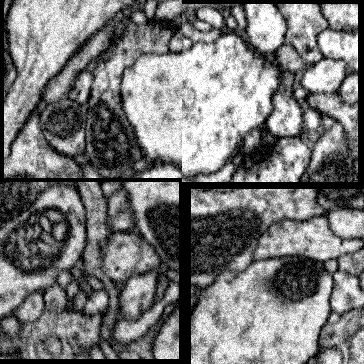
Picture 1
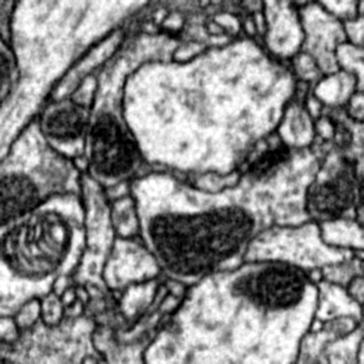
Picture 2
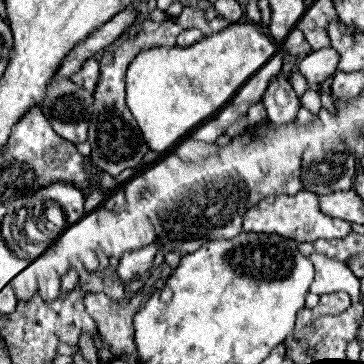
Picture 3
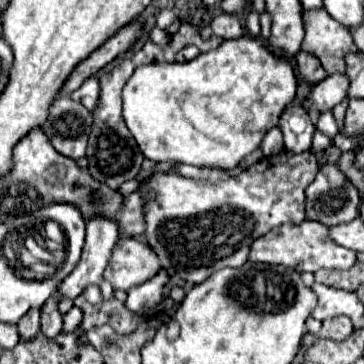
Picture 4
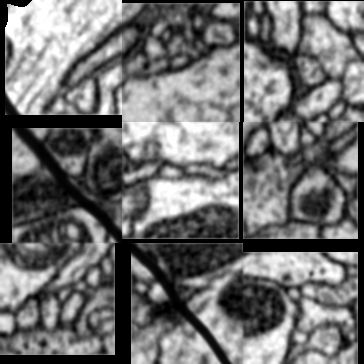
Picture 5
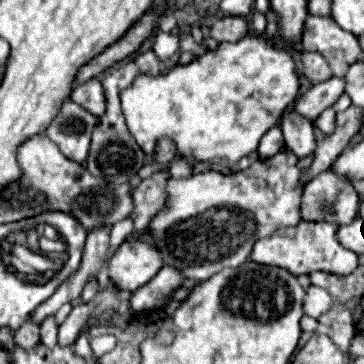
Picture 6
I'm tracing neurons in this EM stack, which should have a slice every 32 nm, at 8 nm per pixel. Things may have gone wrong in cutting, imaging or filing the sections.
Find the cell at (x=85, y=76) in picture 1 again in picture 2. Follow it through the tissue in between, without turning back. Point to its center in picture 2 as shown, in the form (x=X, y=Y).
(x=84, y=97)

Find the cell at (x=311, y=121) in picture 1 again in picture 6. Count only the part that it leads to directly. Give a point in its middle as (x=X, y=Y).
(x=326, y=121)

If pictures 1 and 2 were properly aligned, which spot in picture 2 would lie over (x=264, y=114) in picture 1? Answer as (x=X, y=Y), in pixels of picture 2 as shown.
(x=275, y=122)

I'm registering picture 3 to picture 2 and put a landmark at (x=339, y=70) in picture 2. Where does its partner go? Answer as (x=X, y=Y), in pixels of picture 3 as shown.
(x=326, y=45)

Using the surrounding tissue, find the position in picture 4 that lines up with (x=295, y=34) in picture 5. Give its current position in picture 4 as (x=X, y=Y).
(x=298, y=31)

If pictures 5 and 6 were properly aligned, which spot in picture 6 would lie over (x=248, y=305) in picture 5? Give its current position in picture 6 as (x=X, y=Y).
(x=262, y=290)

